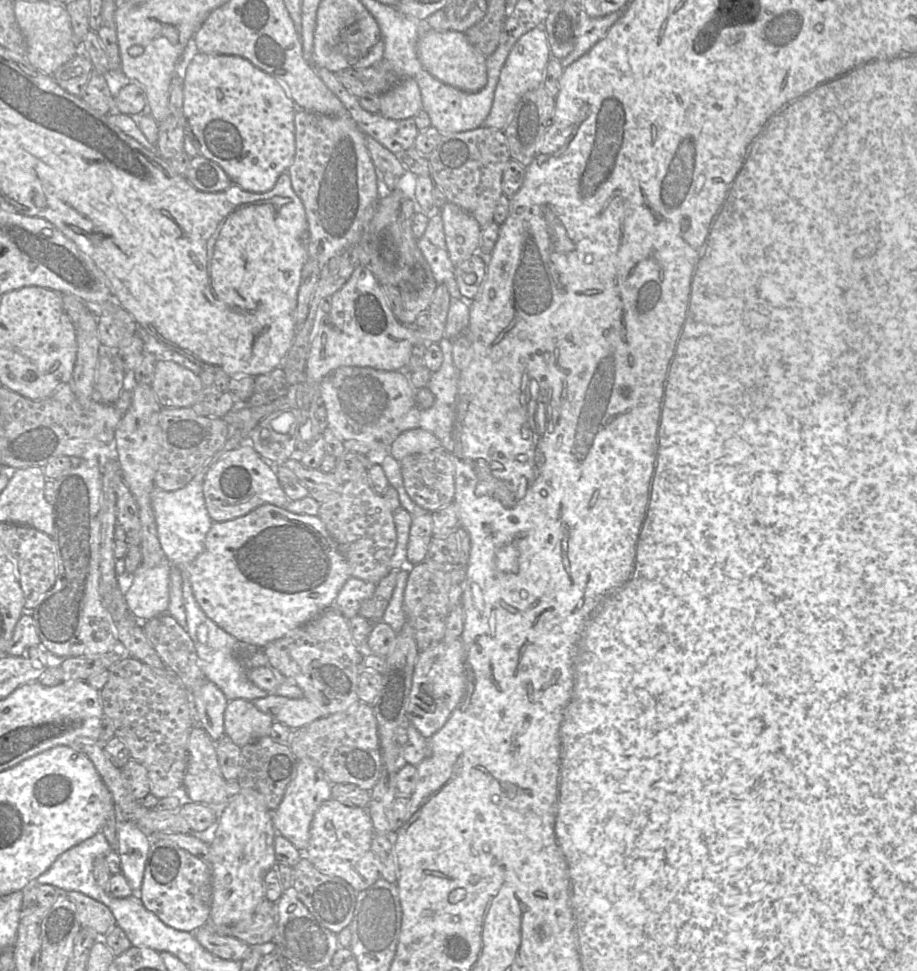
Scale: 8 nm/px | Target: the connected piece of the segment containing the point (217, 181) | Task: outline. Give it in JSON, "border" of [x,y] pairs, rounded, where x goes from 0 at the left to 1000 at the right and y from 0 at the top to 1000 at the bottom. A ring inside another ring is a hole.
{"border":[[[219,160],[208,164],[202,183],[220,198],[241,198],[253,189],[250,181],[237,168]]]}

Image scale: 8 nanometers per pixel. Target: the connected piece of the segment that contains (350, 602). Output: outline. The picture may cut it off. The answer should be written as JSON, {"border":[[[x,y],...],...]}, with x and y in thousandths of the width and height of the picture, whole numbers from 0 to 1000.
{"border":[[[383,593],[371,608],[363,625],[376,636],[383,637],[391,632],[398,618],[407,616],[409,608],[410,601]]]}

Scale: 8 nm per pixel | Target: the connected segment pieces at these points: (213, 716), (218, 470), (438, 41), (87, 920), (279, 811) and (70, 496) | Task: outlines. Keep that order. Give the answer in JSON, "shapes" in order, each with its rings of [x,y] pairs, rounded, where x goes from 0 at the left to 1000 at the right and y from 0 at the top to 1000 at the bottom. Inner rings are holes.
{"shapes":[[[[224,699],[215,712],[210,713],[214,747],[218,747],[237,765],[245,756],[244,732],[249,720],[236,704]]],[[[265,459],[246,467],[226,486],[221,509],[232,538],[245,538],[267,531],[288,519],[311,523],[317,516],[304,497],[301,481],[289,475],[276,460]]],[[[473,30],[461,31],[454,55],[460,69],[479,83],[508,95],[521,95],[531,87],[530,61],[510,41],[507,34]]],[[[85,918],[67,919],[81,930],[89,956],[99,957],[111,966],[123,955],[126,947],[120,936],[112,930],[94,923]]],[[[336,781],[324,783],[323,796],[314,807],[309,823],[301,834],[297,835],[297,847],[302,856],[332,878],[337,869],[338,852],[348,830],[361,823],[362,806],[347,787]]],[[[106,472],[92,474],[86,481],[76,484],[60,495],[60,518],[58,520],[59,541],[58,556],[62,562],[62,592],[58,605],[41,617],[38,626],[33,630],[37,639],[44,662],[59,676],[64,678],[84,677],[93,675],[109,675],[122,670],[129,658],[128,649],[121,633],[112,621],[109,613],[109,557],[110,557],[110,511],[111,511],[111,488]]]]}

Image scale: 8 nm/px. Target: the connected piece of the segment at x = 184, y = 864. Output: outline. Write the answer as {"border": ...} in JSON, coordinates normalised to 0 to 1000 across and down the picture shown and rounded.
{"border":[[[183,865],[166,868],[150,922],[159,936],[195,959],[212,961],[229,949],[231,900],[229,891]]]}

